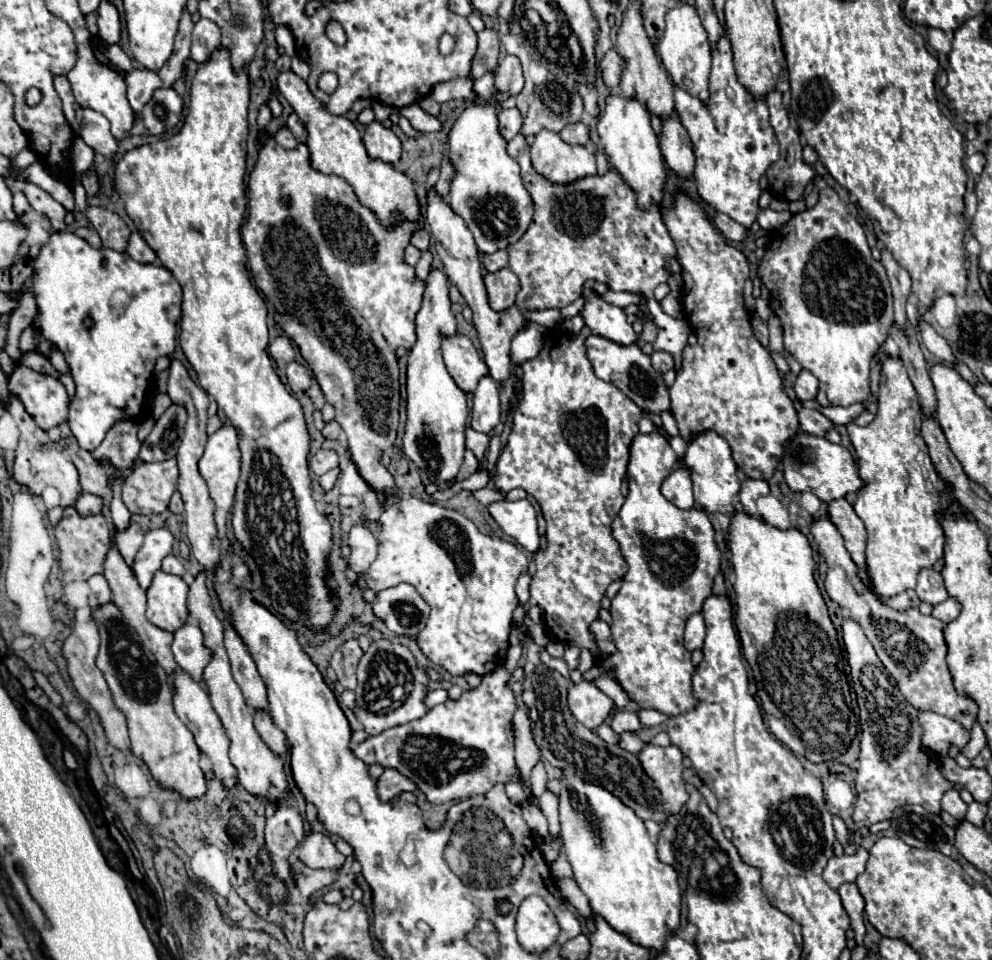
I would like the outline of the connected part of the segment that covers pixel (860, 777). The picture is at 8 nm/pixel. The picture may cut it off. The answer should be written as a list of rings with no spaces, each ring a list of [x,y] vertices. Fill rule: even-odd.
[[[842,620],[842,642],[846,648],[852,686],[860,708],[860,756],[856,770],[856,804],[852,820],[856,828],[872,826],[882,820],[890,820],[892,812],[900,804],[920,804],[928,812],[940,812],[940,800],[954,784],[944,780],[938,770],[938,762],[930,760],[920,744],[920,724],[916,724],[916,708],[900,696],[892,676],[878,660],[870,640],[856,620]]]

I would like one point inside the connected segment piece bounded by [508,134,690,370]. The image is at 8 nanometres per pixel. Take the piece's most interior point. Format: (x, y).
(593, 229)

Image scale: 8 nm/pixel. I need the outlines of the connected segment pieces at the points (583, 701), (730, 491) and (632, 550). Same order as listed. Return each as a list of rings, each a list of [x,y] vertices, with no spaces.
[[[592,682],[572,684],[568,690],[568,708],[572,716],[586,728],[600,726],[608,718],[612,706],[614,702]]]
[[[712,430],[692,434],[680,462],[690,472],[696,506],[704,508],[708,512],[722,512],[726,516],[732,516],[732,512],[736,510],[740,480],[736,476],[736,462],[732,460],[728,442],[720,436],[716,436],[716,432],[712,432]]]
[[[658,432],[636,434],[630,444],[628,458],[628,496],[612,522],[612,536],[620,546],[620,552],[628,564],[628,572],[622,578],[622,588],[612,600],[612,638],[616,642],[616,654],[606,656],[604,664],[612,668],[612,678],[628,692],[632,700],[640,704],[640,708],[654,708],[666,716],[676,716],[696,706],[696,698],[692,696],[690,678],[694,674],[694,664],[690,662],[690,652],[682,644],[684,624],[692,614],[702,610],[704,600],[712,594],[714,576],[720,570],[720,552],[714,542],[714,528],[708,516],[696,508],[676,508],[672,502],[664,500],[660,494],[660,484],[678,456],[668,444],[664,436]]]

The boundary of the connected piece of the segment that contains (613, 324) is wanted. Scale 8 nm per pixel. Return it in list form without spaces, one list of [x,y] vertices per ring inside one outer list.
[[[584,288],[582,296],[586,300],[580,316],[592,334],[604,336],[616,344],[634,344],[638,340],[638,334],[632,330],[622,308],[604,302],[602,296],[590,288]]]

